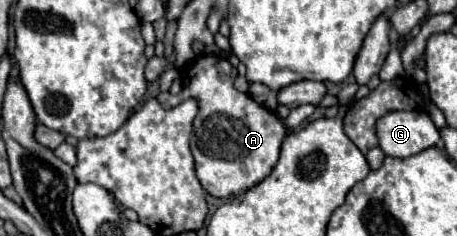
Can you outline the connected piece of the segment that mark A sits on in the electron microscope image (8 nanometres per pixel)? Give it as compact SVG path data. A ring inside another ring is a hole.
M219 55L197 57L183 75L181 93L159 93L157 97L165 109L173 109L173 101L183 99L199 101L199 113L193 119L191 131L191 153L197 179L209 195L225 199L233 193L243 193L271 173L287 129L269 109L233 87L231 63L227 59Z

